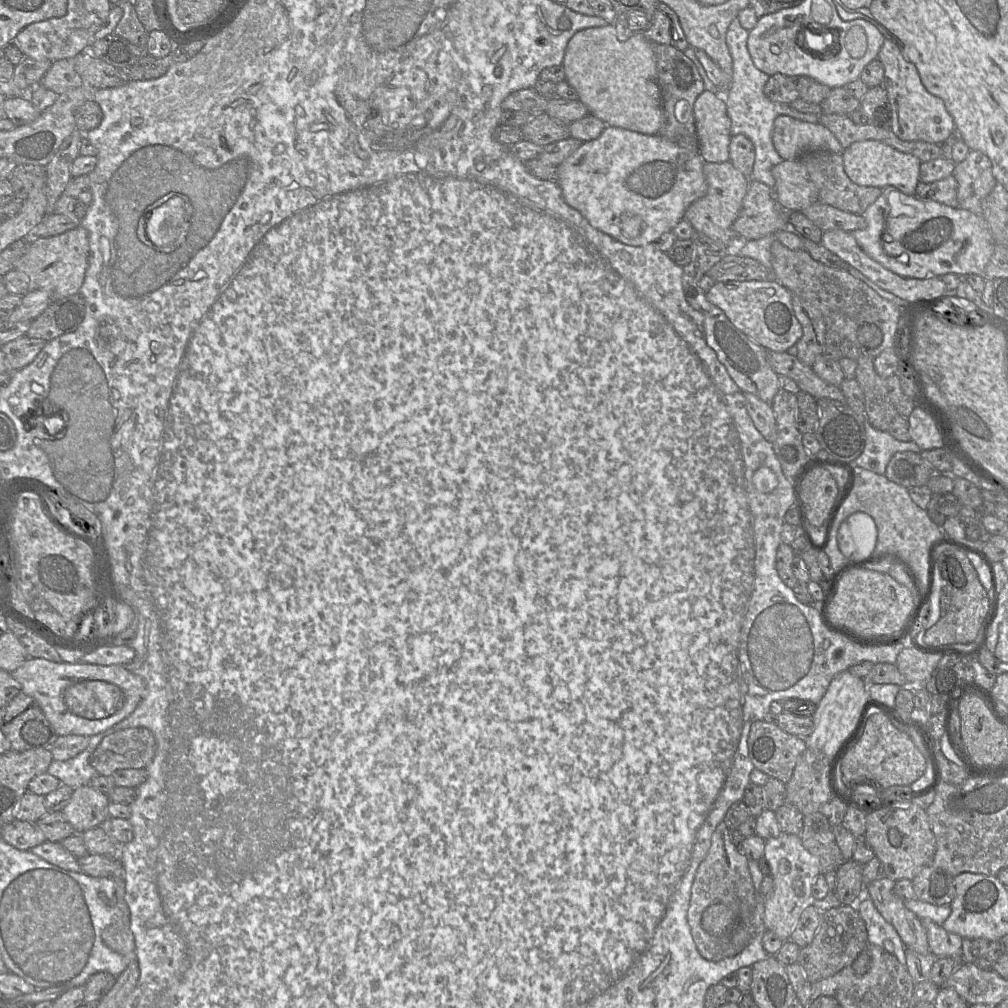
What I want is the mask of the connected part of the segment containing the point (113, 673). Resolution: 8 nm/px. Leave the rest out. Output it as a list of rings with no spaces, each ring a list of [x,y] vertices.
[[[28,658],[11,674],[21,685],[21,692],[37,702],[58,736],[100,734],[129,716],[146,694],[144,679],[125,665]]]

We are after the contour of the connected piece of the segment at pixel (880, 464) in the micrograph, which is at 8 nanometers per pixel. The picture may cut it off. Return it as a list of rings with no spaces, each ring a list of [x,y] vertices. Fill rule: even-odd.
[[[869,420],[864,421],[865,446],[860,456],[853,462],[856,466],[877,474],[885,474],[891,457],[902,451],[921,453],[920,447],[911,441],[895,439],[888,431],[876,429]]]

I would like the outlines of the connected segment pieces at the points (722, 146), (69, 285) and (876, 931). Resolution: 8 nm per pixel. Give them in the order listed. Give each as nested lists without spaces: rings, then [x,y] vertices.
[[[705,90],[695,101],[694,117],[702,160],[709,163],[728,162],[732,124],[725,98]]]
[[[81,226],[60,235],[31,239],[26,253],[15,263],[14,269],[29,277],[29,290],[46,290],[54,299],[80,293],[90,254],[89,234]]]
[[[862,896],[856,906],[866,924],[869,945],[883,946],[906,966],[905,944],[894,927],[878,912],[873,901]]]

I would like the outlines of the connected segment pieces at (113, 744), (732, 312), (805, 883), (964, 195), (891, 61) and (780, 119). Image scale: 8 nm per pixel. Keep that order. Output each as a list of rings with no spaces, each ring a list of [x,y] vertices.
[[[145,727],[128,728],[106,735],[95,749],[91,764],[102,776],[122,769],[146,768],[156,753],[156,739]]]
[[[775,279],[715,282],[705,294],[737,329],[767,351],[786,352],[802,336],[802,326],[793,310],[792,293]]]
[[[785,832],[765,840],[764,857],[774,880],[773,891],[764,895],[764,928],[784,941],[790,940],[802,912],[814,903],[812,887],[819,875],[823,875],[821,865],[818,858],[804,847],[800,835]]]
[[[971,150],[966,158],[955,165],[952,175],[957,182],[958,207],[981,215],[982,201],[995,187],[997,181],[992,173],[992,164],[989,157],[979,150]]]
[[[885,38],[877,59],[884,67],[883,86],[891,106],[892,132],[904,141],[925,141],[939,145],[945,142],[955,130],[953,117],[944,101],[926,90],[916,66],[904,57],[898,44]]]
[[[780,115],[774,121],[773,145],[783,160],[798,160],[813,151],[842,153],[834,134],[820,123],[809,123]]]

